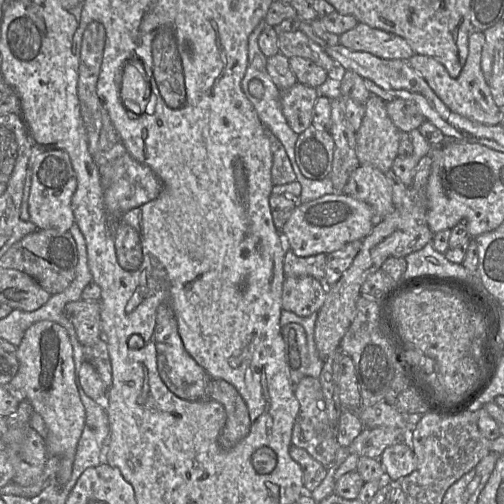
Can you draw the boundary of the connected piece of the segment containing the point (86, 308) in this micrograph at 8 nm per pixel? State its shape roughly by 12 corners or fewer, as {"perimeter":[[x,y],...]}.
{"perimeter":[[99,301],[65,305],[83,347],[102,338]]}

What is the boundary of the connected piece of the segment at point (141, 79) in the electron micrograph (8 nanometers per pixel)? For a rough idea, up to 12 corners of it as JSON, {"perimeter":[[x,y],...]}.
{"perimeter":[[138,61],[125,66],[121,101],[143,114],[150,84]]}

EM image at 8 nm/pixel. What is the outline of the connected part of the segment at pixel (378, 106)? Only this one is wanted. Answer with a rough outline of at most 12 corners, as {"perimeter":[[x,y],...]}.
{"perimeter":[[370,95],[356,155],[383,173],[398,156],[400,130]]}

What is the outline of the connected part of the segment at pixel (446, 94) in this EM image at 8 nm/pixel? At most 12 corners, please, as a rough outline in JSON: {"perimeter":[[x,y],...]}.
{"perimeter":[[483,32],[470,33],[457,78],[427,55],[408,63],[451,111],[497,125],[501,111],[481,69]]}

